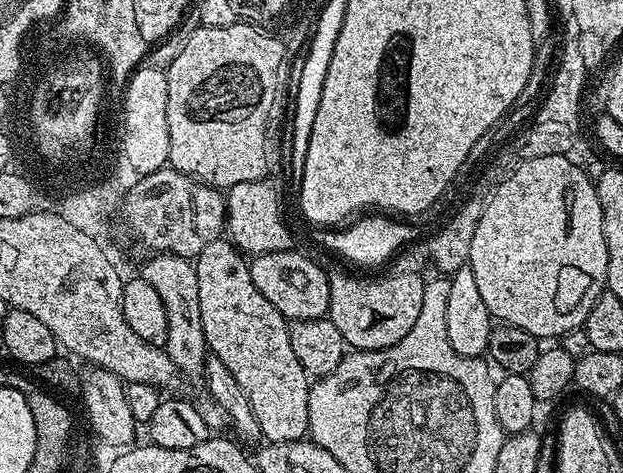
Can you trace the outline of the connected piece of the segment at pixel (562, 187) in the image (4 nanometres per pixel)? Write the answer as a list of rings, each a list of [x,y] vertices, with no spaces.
[[[565,156],[531,158],[531,162],[523,162],[494,190],[489,205],[483,210],[479,226],[475,226],[475,238],[471,241],[471,254],[467,267],[475,274],[475,282],[483,294],[483,302],[487,302],[487,310],[494,321],[519,326],[519,330],[527,330],[541,342],[549,342],[545,340],[551,339],[552,336],[563,337],[571,330],[582,327],[587,314],[591,314],[591,306],[595,306],[595,302],[607,288],[607,242],[596,183],[587,177],[585,170],[571,165]]]

